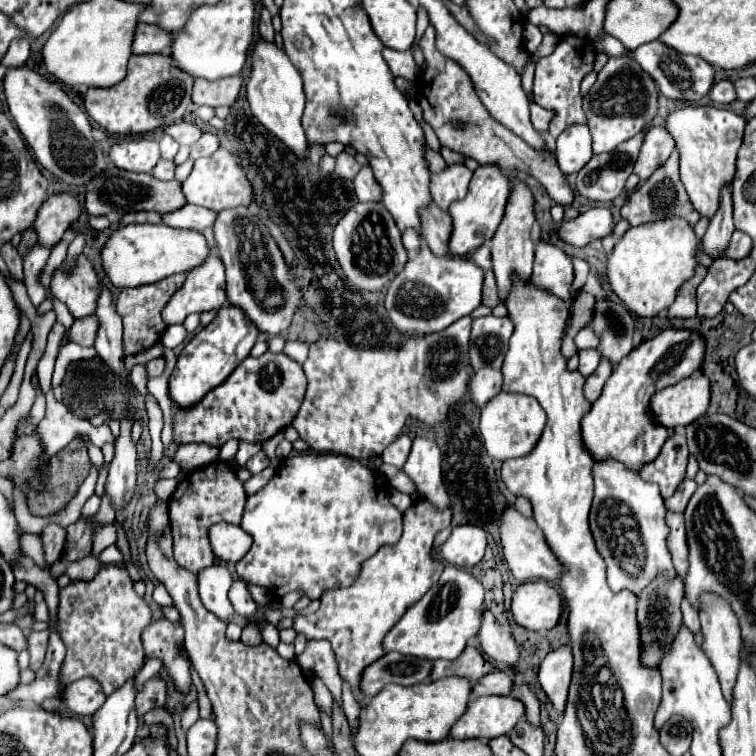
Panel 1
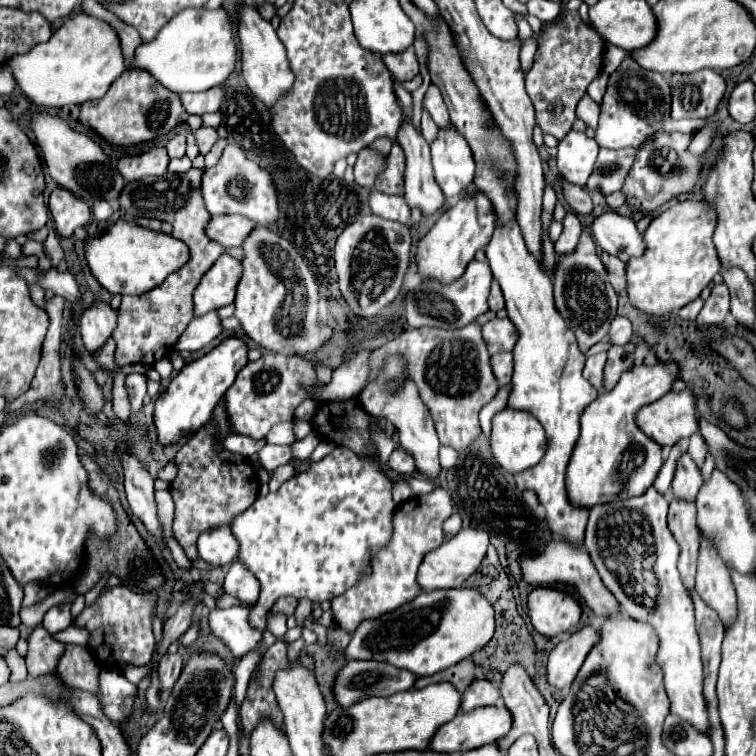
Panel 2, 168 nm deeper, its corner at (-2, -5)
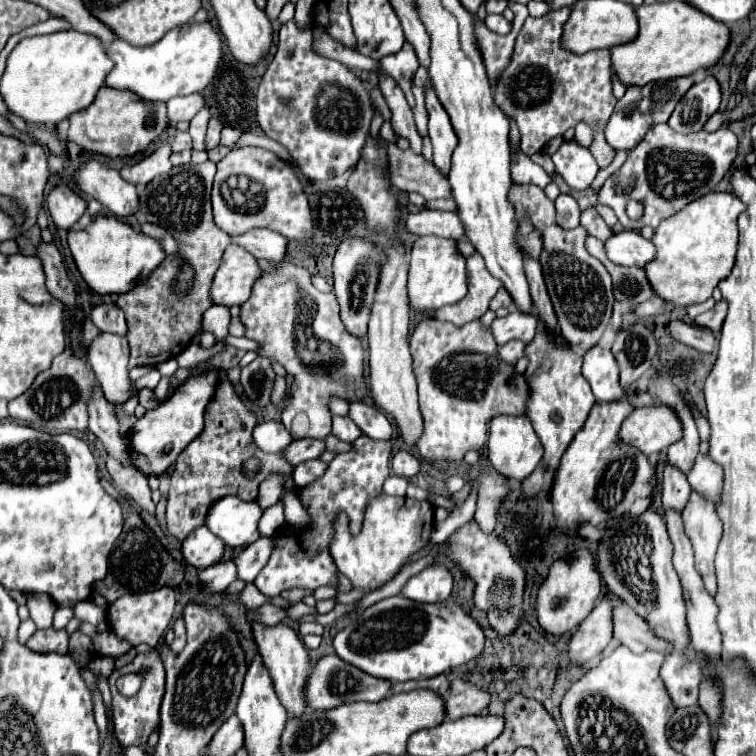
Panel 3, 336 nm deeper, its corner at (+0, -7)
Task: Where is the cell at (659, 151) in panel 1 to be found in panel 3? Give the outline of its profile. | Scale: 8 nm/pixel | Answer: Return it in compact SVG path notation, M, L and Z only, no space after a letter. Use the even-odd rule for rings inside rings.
M657 125L645 139L629 153L629 159L623 163L619 171L615 171L599 189L597 199L601 205L607 205L619 217L619 223L625 229L643 229L645 225L657 229L657 225L681 211L691 201L707 195L717 187L717 183L725 177L737 157L737 135L721 127L713 133L699 131L691 135L681 135L669 129L667 125ZM629 199L643 201L645 215L639 221L631 221L625 215L625 205Z

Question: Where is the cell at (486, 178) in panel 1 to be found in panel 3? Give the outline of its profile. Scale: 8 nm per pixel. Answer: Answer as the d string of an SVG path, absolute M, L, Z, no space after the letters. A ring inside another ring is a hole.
M419 237L411 247L411 269L409 269L409 303L419 313L431 313L439 307L459 303L467 295L467 273L465 257L457 251L453 239L441 237Z

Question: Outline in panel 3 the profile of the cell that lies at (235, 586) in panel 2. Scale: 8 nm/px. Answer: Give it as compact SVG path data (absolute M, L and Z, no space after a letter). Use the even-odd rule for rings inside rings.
M261 537L261 539L253 541L251 545L247 545L245 551L241 551L235 559L237 573L239 573L237 577L243 579L245 583L253 583L255 577L259 575L259 571L269 561L273 547L275 547L275 539L269 539L269 537Z

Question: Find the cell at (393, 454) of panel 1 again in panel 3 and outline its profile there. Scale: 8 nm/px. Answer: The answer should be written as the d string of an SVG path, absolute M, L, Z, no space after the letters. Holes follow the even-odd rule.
M401 449L393 455L391 459L391 469L395 475L399 477L405 477L405 479L411 479L419 473L419 459L415 453L407 451L407 449Z

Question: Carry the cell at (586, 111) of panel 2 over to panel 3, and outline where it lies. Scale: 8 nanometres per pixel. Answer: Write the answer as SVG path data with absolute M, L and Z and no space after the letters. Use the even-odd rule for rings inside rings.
M583 123L583 125L577 125L575 127L575 139L577 139L577 143L581 143L583 147L589 147L591 145L591 129Z

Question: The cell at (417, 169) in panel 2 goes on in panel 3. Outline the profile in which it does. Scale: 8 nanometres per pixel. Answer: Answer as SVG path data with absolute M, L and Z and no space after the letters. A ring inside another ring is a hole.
M381 75L379 77L379 87L381 87L381 93L393 113L393 129L401 135L401 137L407 137L411 141L411 149L421 153L421 143L423 139L419 137L417 133L417 127L415 127L415 121L413 121L413 111L401 91L401 87L397 87L397 83L389 77L389 75Z

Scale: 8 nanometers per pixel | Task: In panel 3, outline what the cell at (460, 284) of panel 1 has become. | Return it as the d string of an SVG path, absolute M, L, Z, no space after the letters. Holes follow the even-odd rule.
M473 253L471 257L467 257L465 263L467 263L469 293L459 303L447 305L447 307L441 307L435 311L435 319L449 321L457 327L479 319L489 309L489 301L495 297L499 287L503 287L501 281L495 279L487 271L485 261L479 253Z

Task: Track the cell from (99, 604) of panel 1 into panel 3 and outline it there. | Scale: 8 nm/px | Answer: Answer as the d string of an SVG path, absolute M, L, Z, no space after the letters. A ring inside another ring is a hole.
M161 587L151 593L125 595L109 607L109 625L121 639L127 639L133 647L139 643L147 643L149 647L157 647L159 639L165 635L165 629L171 623L173 607L175 607L175 593L169 587Z

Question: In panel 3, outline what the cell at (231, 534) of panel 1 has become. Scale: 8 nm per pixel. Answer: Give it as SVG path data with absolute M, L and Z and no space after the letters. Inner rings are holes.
M197 527L191 531L181 547L183 559L197 569L217 565L223 559L223 551L223 541L217 539L217 535L213 535L207 527Z

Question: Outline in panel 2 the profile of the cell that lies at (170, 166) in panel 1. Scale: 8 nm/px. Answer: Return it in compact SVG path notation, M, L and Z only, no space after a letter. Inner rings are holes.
M181 157L181 159L171 159L171 163L169 163L169 173L175 173L175 175L179 175L179 173L185 173L187 169L191 169L191 161L187 159L187 157Z

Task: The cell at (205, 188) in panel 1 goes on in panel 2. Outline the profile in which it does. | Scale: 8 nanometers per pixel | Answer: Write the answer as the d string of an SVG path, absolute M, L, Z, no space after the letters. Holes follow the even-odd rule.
M227 145L217 165L205 167L201 177L201 193L203 193L203 203L211 215L239 213L259 225L269 225L279 215L277 195L271 183L271 175L253 161L249 161L243 149L237 145Z

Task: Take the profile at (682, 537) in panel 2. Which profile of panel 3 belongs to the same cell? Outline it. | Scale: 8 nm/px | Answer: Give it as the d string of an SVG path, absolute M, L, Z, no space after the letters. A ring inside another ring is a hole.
M665 463L665 469L663 469L663 505L683 511L685 503L689 501L689 493L691 493L691 487L689 487L683 471L673 467L671 463Z

